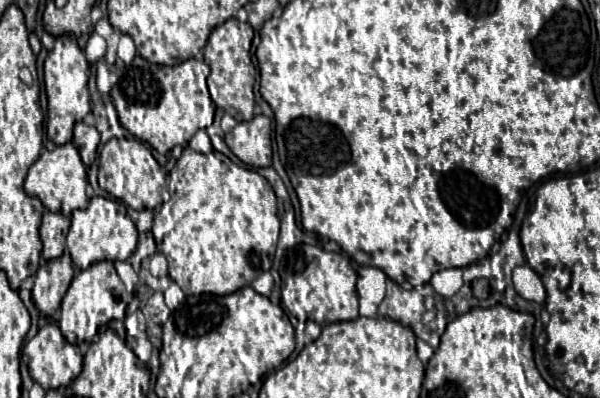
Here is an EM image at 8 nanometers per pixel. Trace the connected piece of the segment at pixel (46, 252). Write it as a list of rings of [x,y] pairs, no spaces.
[[[43,212],[41,220],[41,240],[43,240],[43,258],[59,258],[65,250],[65,236],[69,230],[69,218],[61,212]]]

